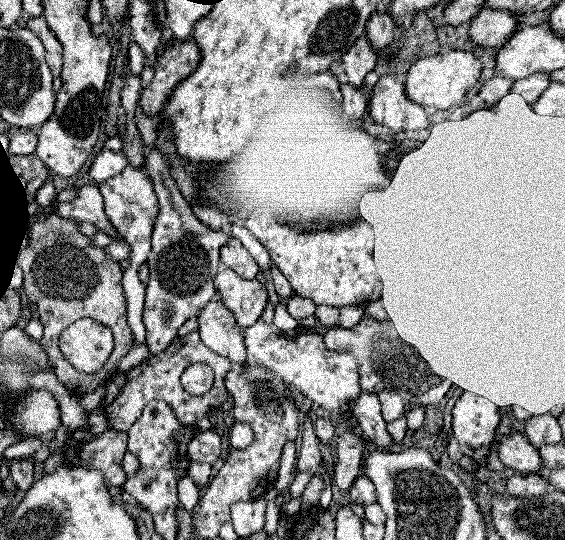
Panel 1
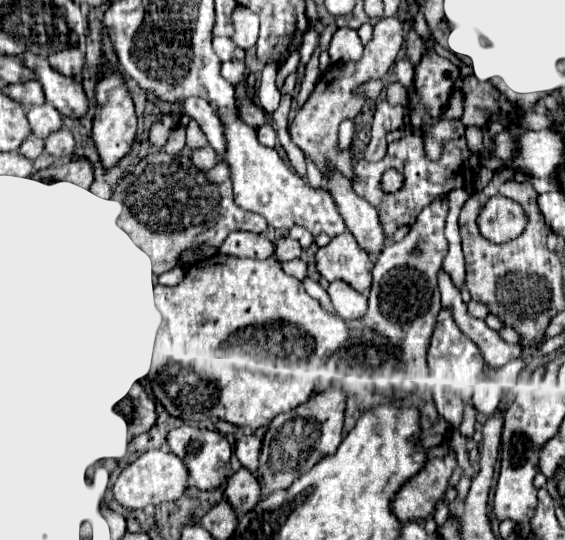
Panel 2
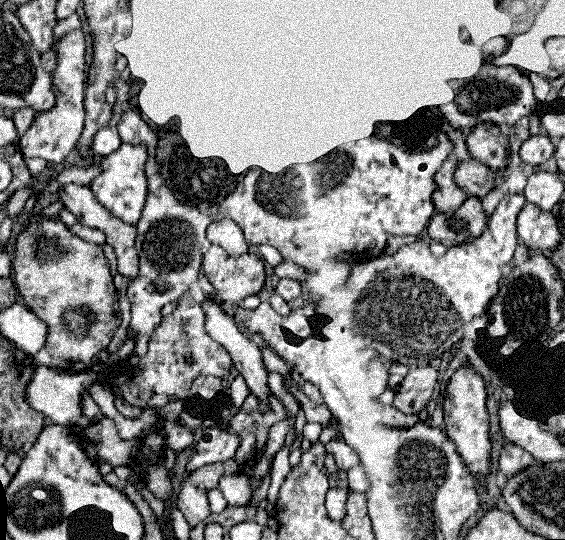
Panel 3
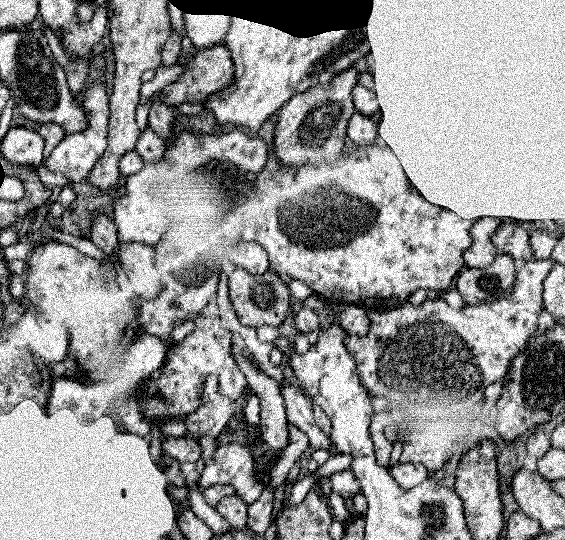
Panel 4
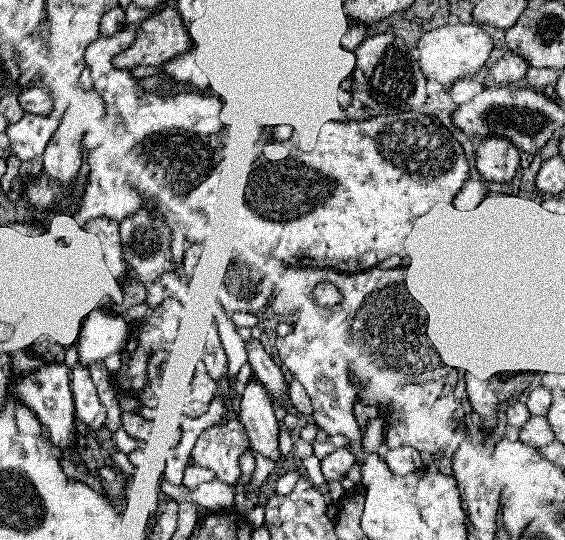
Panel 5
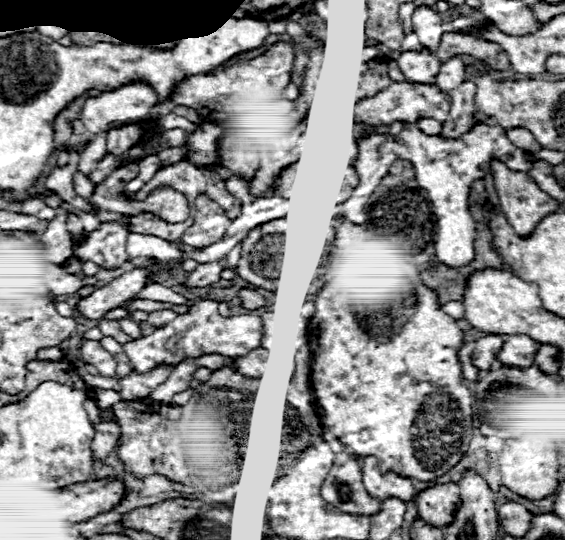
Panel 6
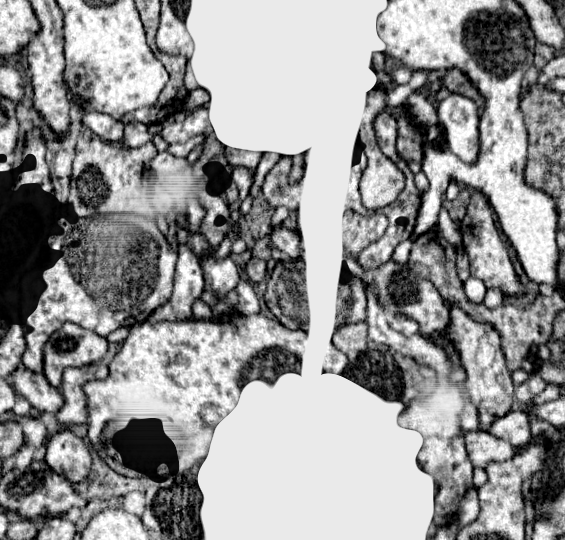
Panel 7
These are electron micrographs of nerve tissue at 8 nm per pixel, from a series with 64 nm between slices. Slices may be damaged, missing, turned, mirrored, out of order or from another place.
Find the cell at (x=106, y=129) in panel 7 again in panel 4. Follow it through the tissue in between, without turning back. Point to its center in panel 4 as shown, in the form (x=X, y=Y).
(x=408, y=476)

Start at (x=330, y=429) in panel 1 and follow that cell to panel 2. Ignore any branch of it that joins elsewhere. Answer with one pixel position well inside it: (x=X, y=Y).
(x=266, y=136)

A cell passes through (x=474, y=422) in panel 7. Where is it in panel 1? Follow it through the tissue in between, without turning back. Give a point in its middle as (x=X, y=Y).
(x=108, y=164)

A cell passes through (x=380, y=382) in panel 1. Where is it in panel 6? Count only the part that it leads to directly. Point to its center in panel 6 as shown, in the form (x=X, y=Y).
(x=239, y=449)

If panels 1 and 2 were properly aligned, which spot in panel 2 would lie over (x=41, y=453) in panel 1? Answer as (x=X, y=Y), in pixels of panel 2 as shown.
(x=549, y=111)

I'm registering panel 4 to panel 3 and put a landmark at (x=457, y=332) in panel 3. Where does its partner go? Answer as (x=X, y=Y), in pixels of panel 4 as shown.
(x=474, y=390)

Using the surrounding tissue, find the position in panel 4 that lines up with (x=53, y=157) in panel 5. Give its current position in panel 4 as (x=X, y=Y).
(x=98, y=180)

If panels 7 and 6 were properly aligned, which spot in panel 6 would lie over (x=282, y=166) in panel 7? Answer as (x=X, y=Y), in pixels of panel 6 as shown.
(x=148, y=262)

